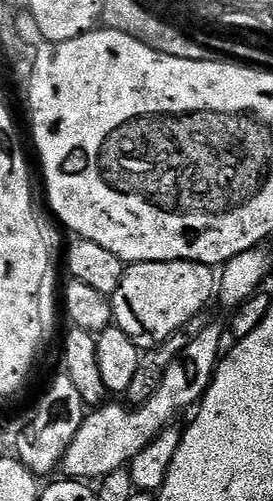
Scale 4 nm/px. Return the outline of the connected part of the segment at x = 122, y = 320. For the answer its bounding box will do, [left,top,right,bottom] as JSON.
[111,261,217,351]

